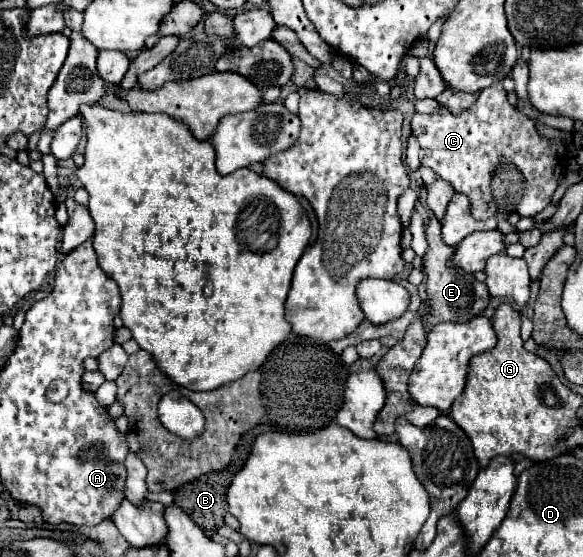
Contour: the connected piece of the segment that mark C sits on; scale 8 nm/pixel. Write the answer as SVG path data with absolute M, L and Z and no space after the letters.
M494 82L482 90L480 98L458 116L450 114L446 108L434 114L416 112L412 118L412 132L420 142L422 166L432 168L440 178L448 180L456 192L464 192L470 198L472 216L476 220L486 220L496 212L490 198L490 172L500 156L514 160L528 182L522 202L516 206L520 216L534 216L552 202L560 172L564 168L566 146L562 150L562 144L540 136L534 120L510 106L506 90L500 82Z

